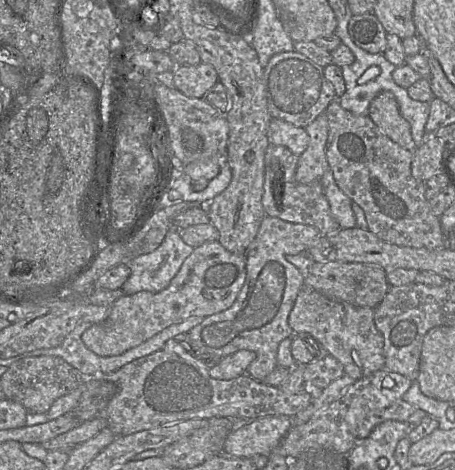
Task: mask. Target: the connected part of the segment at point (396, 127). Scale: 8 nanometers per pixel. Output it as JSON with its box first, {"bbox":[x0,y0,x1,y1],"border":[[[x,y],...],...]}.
{"bbox":[368,92,416,151],"border":[[[392,92],[378,93],[370,102],[368,116],[392,141],[404,149],[415,151],[416,144],[410,124],[400,114],[398,102]]]}

